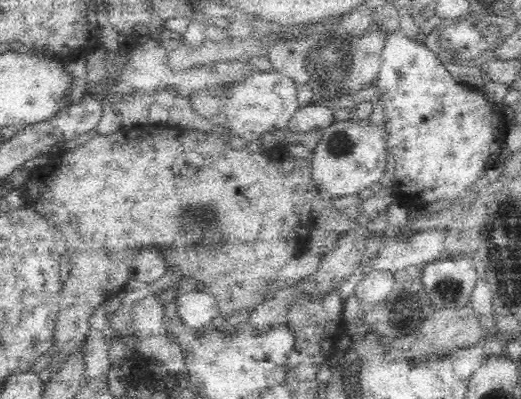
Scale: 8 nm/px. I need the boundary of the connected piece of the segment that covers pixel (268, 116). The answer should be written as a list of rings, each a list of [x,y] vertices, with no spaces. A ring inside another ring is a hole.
[[[256,70],[245,82],[234,84],[227,90],[198,90],[191,96],[194,109],[208,122],[224,126],[231,133],[240,136],[247,143],[258,140],[264,133],[282,130],[300,109],[296,88],[298,84],[280,72]]]

